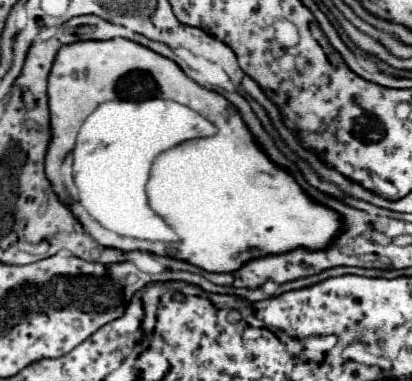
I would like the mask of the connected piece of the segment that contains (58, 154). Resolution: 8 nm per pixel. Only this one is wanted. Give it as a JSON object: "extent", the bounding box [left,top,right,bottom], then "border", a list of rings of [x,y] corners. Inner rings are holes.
{"extent":[45,39,339,273],"border":[[[109,39],[109,41],[79,41],[71,43],[59,49],[57,59],[53,63],[53,69],[49,73],[49,109],[51,109],[51,129],[53,137],[47,149],[45,159],[45,173],[51,181],[55,193],[59,199],[71,207],[73,215],[79,219],[79,223],[85,227],[85,231],[103,247],[113,247],[121,251],[149,251],[155,255],[167,255],[175,259],[183,259],[195,267],[201,267],[209,273],[227,273],[227,271],[239,271],[247,259],[257,259],[259,255],[281,255],[283,251],[295,251],[295,247],[327,247],[331,243],[331,235],[339,231],[339,215],[331,211],[331,207],[323,207],[321,203],[311,203],[307,195],[303,195],[303,189],[295,181],[295,177],[275,165],[261,145],[255,141],[253,133],[245,125],[243,117],[231,105],[223,95],[209,91],[195,81],[191,81],[177,63],[171,59],[139,45],[129,39]],[[143,99],[171,99],[177,101],[211,123],[219,127],[219,133],[215,137],[203,137],[197,139],[197,147],[187,147],[187,143],[181,143],[179,147],[173,147],[165,153],[161,153],[151,171],[151,179],[147,183],[146,191],[151,208],[179,235],[179,243],[155,243],[155,241],[141,241],[141,239],[129,239],[123,235],[117,235],[113,231],[107,231],[101,227],[77,201],[77,187],[73,183],[73,159],[71,151],[79,133],[79,127],[83,125],[83,119],[95,111],[105,101],[143,101]]]}

